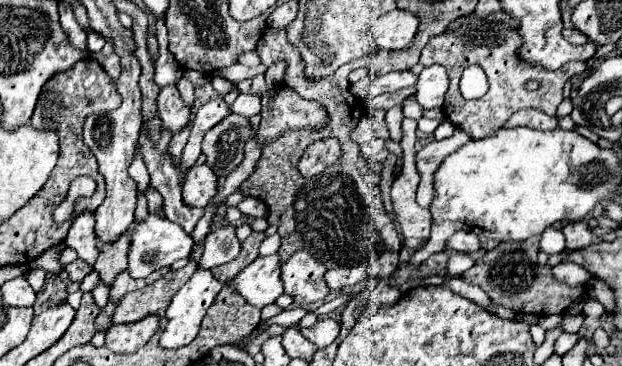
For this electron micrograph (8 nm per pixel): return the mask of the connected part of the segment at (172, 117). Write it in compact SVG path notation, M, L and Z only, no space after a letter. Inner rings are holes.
M175 86L161 88L161 94L157 98L157 110L159 118L163 120L163 128L169 128L171 134L181 132L187 126L191 114L191 110L183 104Z

